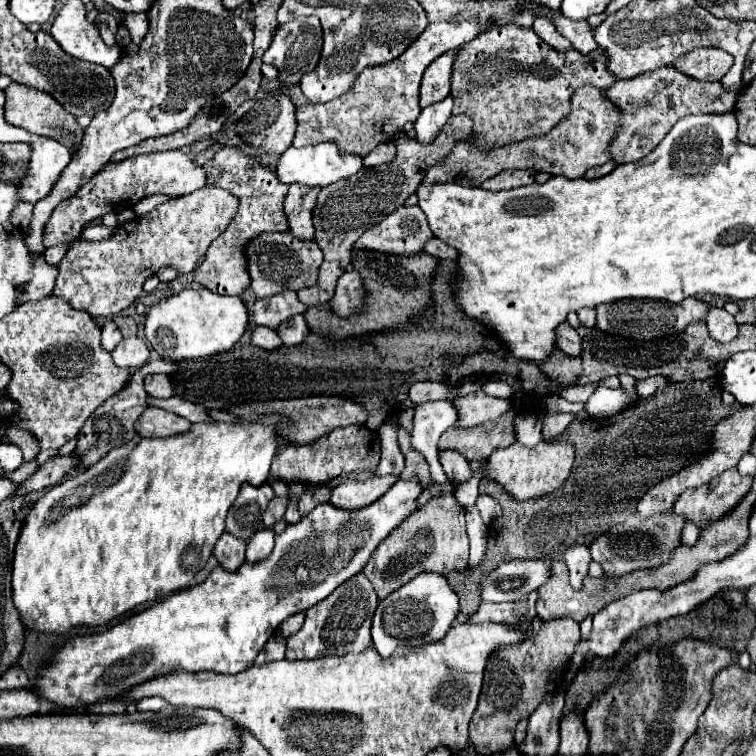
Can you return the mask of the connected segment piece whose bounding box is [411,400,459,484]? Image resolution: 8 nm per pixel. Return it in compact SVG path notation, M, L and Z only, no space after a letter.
M451 400L425 402L415 408L411 446L427 458L431 479L439 484L453 484L439 462L438 441L447 428L457 424L457 420L459 412Z

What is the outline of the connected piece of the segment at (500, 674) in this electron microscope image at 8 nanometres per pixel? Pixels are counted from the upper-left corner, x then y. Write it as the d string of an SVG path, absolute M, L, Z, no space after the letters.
M553 618L547 622L543 620L527 640L501 646L489 656L479 706L469 724L469 740L473 742L477 752L491 754L513 746L517 722L527 718L541 704L547 692L561 686L561 670L565 674L577 640L579 624L575 620Z

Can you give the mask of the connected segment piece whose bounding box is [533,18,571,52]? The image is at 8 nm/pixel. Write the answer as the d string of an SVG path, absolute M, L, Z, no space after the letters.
M535 18L533 30L535 30L535 34L539 34L539 38L541 38L543 42L547 42L553 50L557 50L557 52L567 52L567 50L571 50L571 42L569 42L567 38L563 38L549 20Z

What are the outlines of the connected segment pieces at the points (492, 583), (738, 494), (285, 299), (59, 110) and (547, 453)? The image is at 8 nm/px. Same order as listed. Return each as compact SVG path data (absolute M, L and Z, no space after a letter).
M511 560L501 562L481 580L481 598L485 602L521 600L537 590L549 576L551 566L545 560Z
M729 468L711 484L683 492L675 502L675 512L685 514L697 526L705 526L729 512L751 490L751 482L753 476L741 476L737 468Z
M285 290L275 296L257 298L253 304L253 320L259 326L277 328L283 320L289 320L295 314L303 314L307 306L297 298L297 292Z
M13 82L9 88L5 88L5 120L11 126L19 126L27 132L55 138L55 140L67 144L67 148L71 148L71 152L75 152L75 148L79 146L79 140L83 136L83 128L75 122L75 116L71 116L55 98L51 98L45 92L39 92L35 88L17 84L17 82Z
M519 442L511 444L509 448L495 450L489 456L489 464L485 468L485 474L503 484L503 488L517 500L529 500L529 498L539 498L543 494L549 494L557 488L563 486L571 472L573 464L573 446L565 442L539 442L535 448L521 446Z

